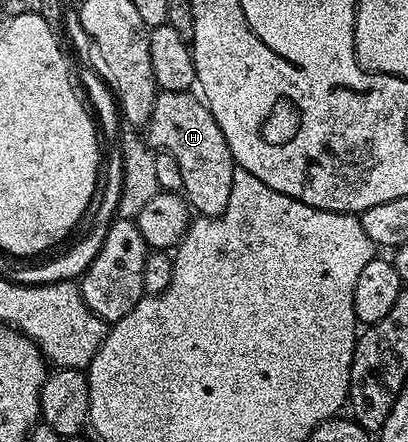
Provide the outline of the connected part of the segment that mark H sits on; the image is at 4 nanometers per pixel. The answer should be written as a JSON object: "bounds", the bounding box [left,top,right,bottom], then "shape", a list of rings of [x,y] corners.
{"bounds":[144,91,236,216],"shape":[[[159,91],[152,117],[144,125],[144,139],[151,148],[171,154],[176,159],[183,178],[184,198],[199,216],[222,215],[224,209],[228,209],[228,197],[232,197],[232,177],[236,164],[228,149],[228,141],[224,141],[224,133],[220,133],[220,125],[216,125],[212,113],[197,94],[190,91]]]}

